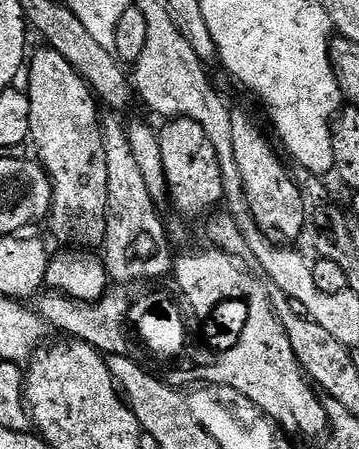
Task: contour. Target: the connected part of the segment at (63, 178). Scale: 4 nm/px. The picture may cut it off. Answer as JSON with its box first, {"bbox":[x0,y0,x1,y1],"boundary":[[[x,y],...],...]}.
{"bbox":[27,47,109,250],"boundary":[[[42,47],[42,52],[32,53],[27,64],[29,88],[27,95],[31,102],[31,130],[29,140],[37,153],[35,159],[45,169],[53,184],[53,205],[49,207],[47,225],[61,244],[74,244],[77,250],[97,250],[105,243],[109,199],[107,198],[107,154],[101,133],[102,113],[97,113],[99,100],[87,81],[81,77],[54,48]]]}

